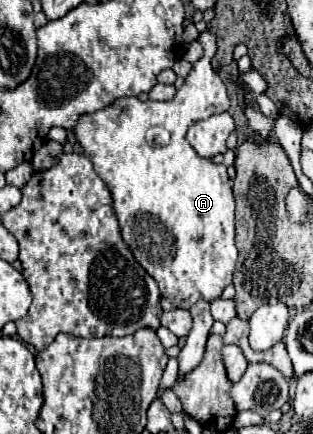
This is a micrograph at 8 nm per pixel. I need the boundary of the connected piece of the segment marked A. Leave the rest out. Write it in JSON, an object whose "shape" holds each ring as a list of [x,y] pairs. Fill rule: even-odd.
{"shape":[[[207,30],[207,32],[203,32],[203,34],[199,36],[199,42],[201,42],[201,46],[205,48],[205,54],[203,54],[201,60],[197,60],[197,62],[193,64],[191,72],[189,72],[187,78],[185,78],[185,84],[177,90],[177,94],[175,94],[175,98],[173,98],[171,102],[153,102],[153,100],[141,102],[139,98],[119,98],[119,100],[115,100],[113,104],[97,110],[97,112],[93,112],[93,114],[83,114],[83,116],[77,120],[77,126],[75,126],[75,130],[73,130],[77,142],[83,146],[83,154],[93,162],[93,168],[95,168],[97,176],[105,182],[105,186],[107,186],[109,192],[111,192],[113,210],[115,210],[117,220],[119,220],[119,228],[121,228],[123,242],[129,246],[129,250],[133,252],[135,260],[145,268],[145,272],[155,278],[155,282],[159,284],[161,296],[167,298],[167,300],[171,300],[171,304],[173,304],[175,308],[185,308],[185,310],[189,310],[197,300],[207,300],[207,302],[211,302],[211,300],[219,298],[221,292],[223,292],[223,288],[233,282],[233,270],[235,270],[235,262],[237,262],[237,246],[235,246],[235,200],[233,200],[233,192],[231,192],[231,186],[233,186],[233,184],[231,184],[231,180],[229,180],[229,176],[227,176],[227,168],[225,168],[223,164],[215,164],[211,158],[201,158],[201,156],[189,146],[189,142],[187,142],[187,138],[185,138],[189,126],[195,124],[197,120],[203,120],[203,118],[209,118],[209,116],[213,116],[213,114],[219,114],[219,112],[229,110],[227,88],[225,88],[223,80],[219,78],[219,74],[211,68],[211,58],[215,56],[215,50],[217,50],[215,36],[211,34],[211,30]],[[155,128],[161,128],[161,130],[165,130],[165,132],[169,134],[169,138],[165,140],[165,144],[157,142],[157,136],[153,136],[153,130],[155,130]]]}

